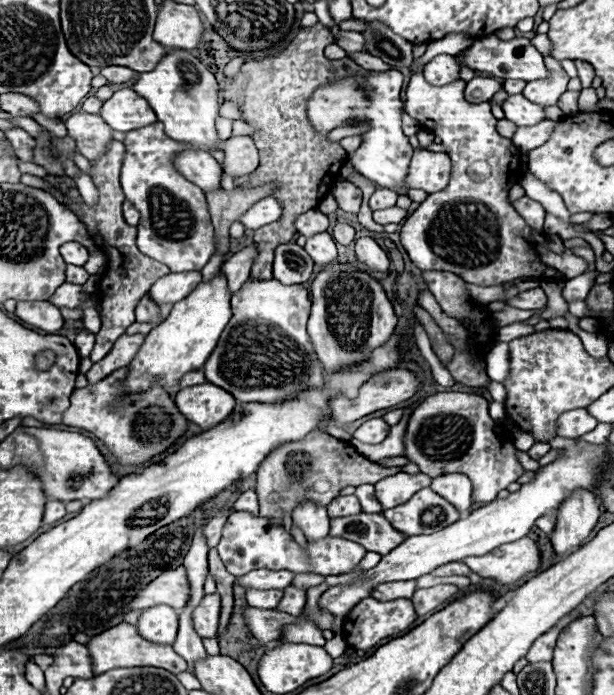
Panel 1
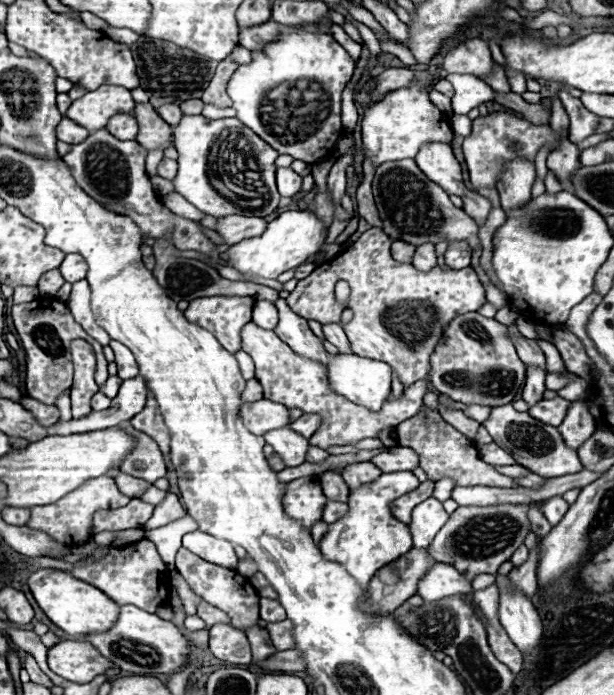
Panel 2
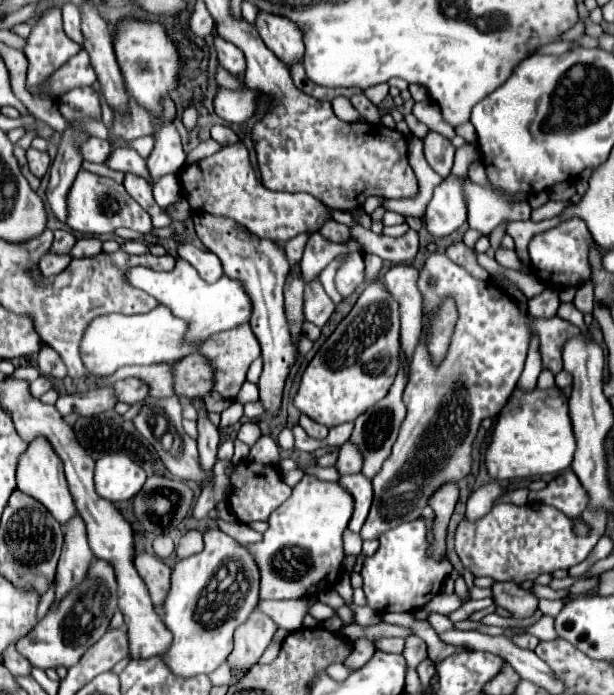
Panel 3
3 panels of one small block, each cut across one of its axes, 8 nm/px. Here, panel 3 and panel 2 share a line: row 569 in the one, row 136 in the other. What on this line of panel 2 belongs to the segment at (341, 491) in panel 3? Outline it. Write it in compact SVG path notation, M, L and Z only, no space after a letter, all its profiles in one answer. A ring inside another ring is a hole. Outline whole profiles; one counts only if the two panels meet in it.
M282 30L276 42L268 42L262 50L252 52L252 62L232 74L226 90L232 98L236 118L278 154L316 164L334 150L338 138L344 134L342 92L354 68L356 62L352 56L330 34L316 36L310 32ZM280 86L288 90L274 94Z

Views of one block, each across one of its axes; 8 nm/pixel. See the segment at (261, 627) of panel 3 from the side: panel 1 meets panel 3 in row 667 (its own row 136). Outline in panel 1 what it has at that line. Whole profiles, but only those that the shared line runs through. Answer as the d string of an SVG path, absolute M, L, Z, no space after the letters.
M230 136L224 142L224 172L244 176L258 168L258 148L252 136Z

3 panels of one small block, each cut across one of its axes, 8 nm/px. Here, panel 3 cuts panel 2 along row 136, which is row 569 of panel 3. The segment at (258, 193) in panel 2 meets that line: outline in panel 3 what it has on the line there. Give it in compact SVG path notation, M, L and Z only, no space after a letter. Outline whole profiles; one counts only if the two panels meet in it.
M218 528L204 530L204 550L180 560L172 570L172 588L164 602L164 624L174 634L170 650L162 656L178 676L214 672L232 652L234 630L258 606L260 570L250 550Z

